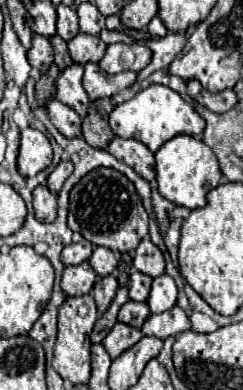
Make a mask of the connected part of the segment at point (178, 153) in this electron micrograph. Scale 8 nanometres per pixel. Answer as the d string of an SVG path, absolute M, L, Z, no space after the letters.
M187 134L175 136L155 152L155 160L157 160L155 170L157 170L159 194L177 206L185 206L189 210L203 208L207 204L207 192L221 184L223 174L219 162L213 150L201 138Z

